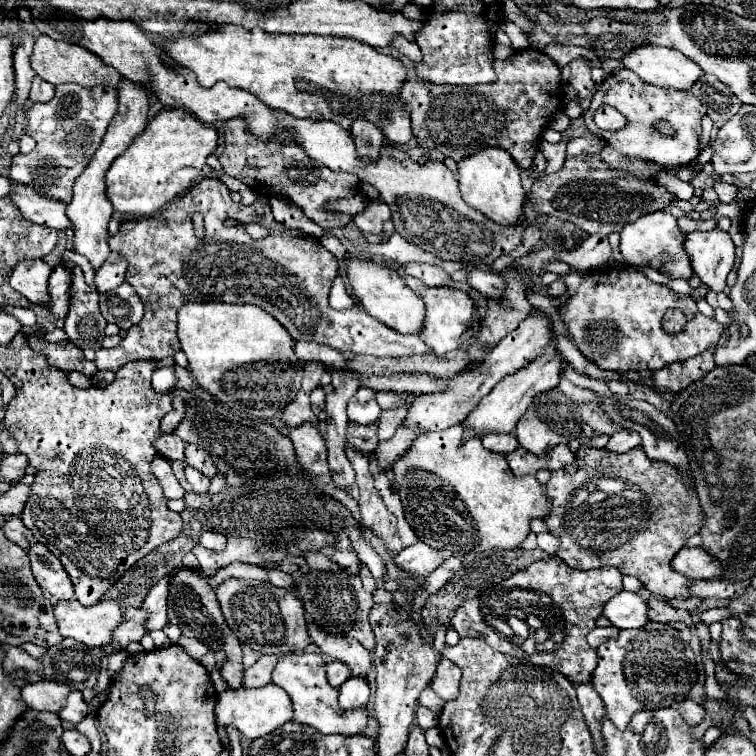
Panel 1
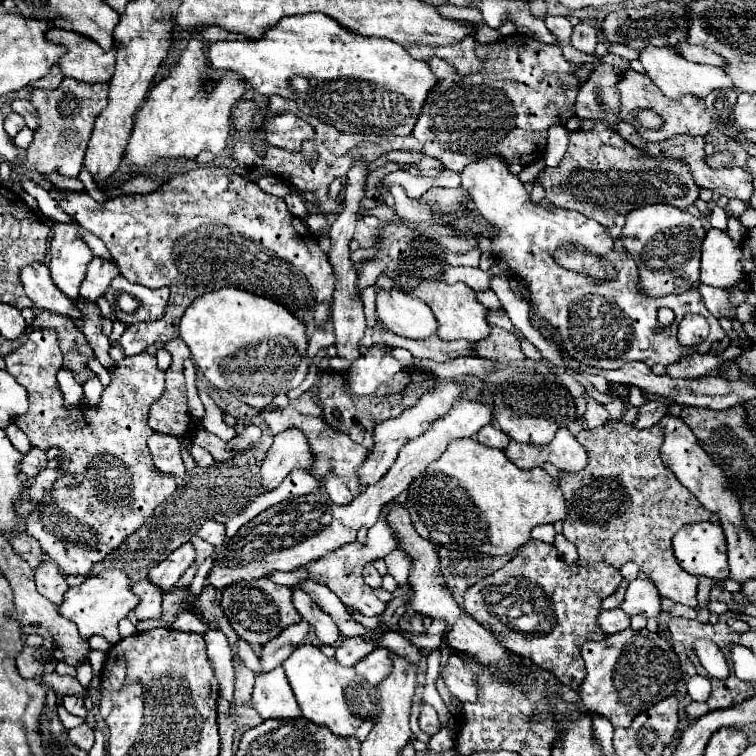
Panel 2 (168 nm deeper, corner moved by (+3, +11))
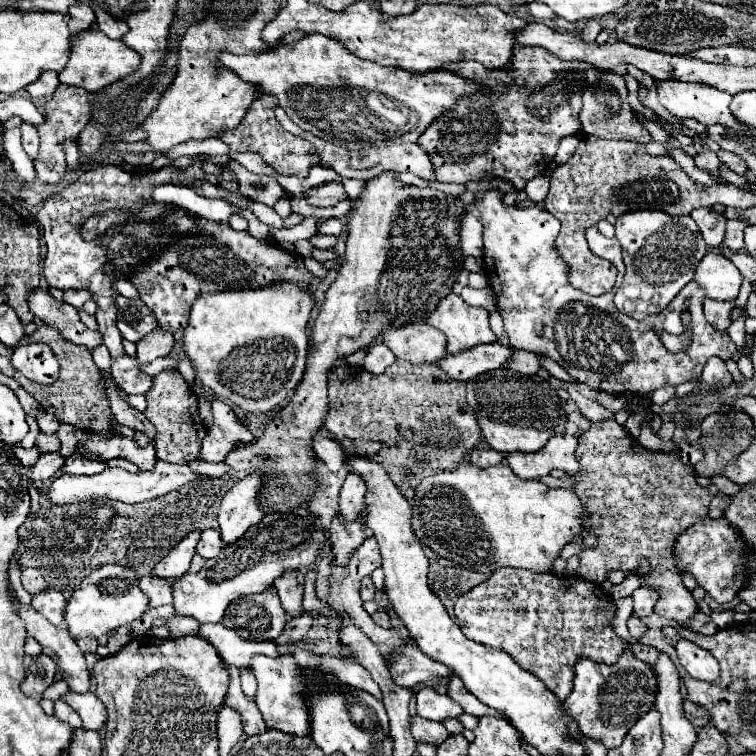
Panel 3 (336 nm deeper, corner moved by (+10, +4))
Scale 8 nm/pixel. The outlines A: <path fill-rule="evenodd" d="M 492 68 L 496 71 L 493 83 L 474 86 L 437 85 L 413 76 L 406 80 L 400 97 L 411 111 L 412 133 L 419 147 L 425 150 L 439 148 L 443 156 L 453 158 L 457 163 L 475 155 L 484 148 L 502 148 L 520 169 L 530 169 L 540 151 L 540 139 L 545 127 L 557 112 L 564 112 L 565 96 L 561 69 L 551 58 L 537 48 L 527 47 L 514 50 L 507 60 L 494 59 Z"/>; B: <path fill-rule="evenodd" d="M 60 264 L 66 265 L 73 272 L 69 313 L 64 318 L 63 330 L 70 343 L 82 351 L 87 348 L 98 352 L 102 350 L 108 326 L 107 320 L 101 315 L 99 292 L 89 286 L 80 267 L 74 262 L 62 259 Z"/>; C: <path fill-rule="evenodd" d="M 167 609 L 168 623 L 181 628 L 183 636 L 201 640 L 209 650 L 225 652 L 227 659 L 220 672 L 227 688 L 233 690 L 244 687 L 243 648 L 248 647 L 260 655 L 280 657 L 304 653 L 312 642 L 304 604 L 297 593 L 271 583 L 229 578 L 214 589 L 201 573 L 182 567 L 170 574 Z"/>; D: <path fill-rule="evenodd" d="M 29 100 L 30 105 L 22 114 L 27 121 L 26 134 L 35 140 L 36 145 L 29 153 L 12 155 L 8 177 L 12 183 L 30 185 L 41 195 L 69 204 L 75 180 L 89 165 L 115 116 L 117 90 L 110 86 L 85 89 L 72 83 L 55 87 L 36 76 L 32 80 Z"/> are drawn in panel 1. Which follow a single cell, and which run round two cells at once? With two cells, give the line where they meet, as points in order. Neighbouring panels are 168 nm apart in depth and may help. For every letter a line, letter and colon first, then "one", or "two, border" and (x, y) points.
A: one
B: one
C: two, border (215, 589), (214, 592), (222, 616), (243, 647)
D: two, border (56, 87), (52, 98), (43, 102), (30, 103)

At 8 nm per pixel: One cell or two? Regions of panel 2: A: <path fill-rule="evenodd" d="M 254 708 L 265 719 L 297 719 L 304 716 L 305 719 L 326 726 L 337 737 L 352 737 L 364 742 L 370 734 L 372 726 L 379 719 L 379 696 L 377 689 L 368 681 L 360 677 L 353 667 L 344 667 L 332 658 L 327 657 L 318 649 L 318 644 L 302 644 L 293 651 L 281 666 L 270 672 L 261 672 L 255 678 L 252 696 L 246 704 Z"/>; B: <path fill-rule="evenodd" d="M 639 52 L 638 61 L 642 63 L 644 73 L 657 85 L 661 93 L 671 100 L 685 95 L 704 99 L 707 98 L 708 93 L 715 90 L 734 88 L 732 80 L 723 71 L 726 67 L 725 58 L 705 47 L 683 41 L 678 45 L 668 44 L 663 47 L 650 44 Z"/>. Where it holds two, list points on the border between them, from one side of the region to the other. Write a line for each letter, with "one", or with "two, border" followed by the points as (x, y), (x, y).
A: two, border (281, 665), (291, 690), (302, 715)
B: two, border (677, 45), (676, 49), (685, 58), (697, 63), (713, 64), (716, 67), (722, 68)

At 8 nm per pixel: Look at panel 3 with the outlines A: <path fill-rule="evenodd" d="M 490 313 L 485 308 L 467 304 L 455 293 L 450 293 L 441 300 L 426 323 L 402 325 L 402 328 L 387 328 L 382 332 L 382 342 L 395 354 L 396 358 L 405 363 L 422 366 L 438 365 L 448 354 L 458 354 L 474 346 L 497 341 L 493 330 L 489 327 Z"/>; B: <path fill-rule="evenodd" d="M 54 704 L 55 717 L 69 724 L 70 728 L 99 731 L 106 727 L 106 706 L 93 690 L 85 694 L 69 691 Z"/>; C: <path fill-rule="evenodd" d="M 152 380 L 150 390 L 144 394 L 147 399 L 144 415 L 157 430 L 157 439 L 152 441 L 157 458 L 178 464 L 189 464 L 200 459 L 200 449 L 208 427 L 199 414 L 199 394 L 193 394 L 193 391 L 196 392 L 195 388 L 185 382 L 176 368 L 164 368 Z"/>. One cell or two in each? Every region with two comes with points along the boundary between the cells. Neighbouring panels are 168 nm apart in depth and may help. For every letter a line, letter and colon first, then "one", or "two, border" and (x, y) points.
A: two, border (426, 323), (436, 327), (443, 334), (448, 353)
B: two, border (60, 699), (77, 714), (82, 726)
C: one

